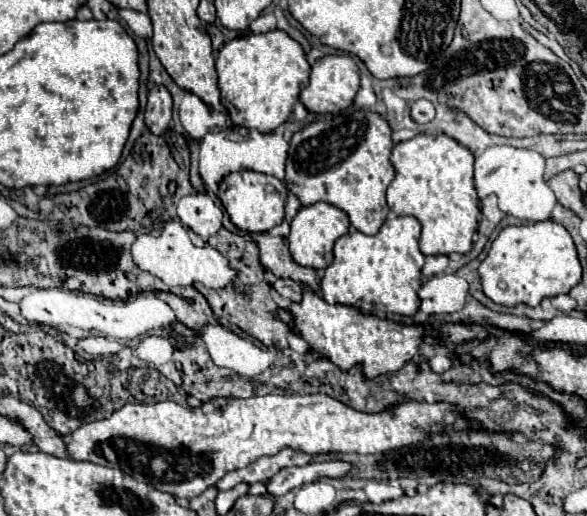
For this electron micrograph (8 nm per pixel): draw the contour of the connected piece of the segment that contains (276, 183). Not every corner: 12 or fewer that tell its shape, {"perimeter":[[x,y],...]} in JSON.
{"perimeter":[[252,170],[228,174],[218,198],[250,234],[284,220],[288,188]]}

